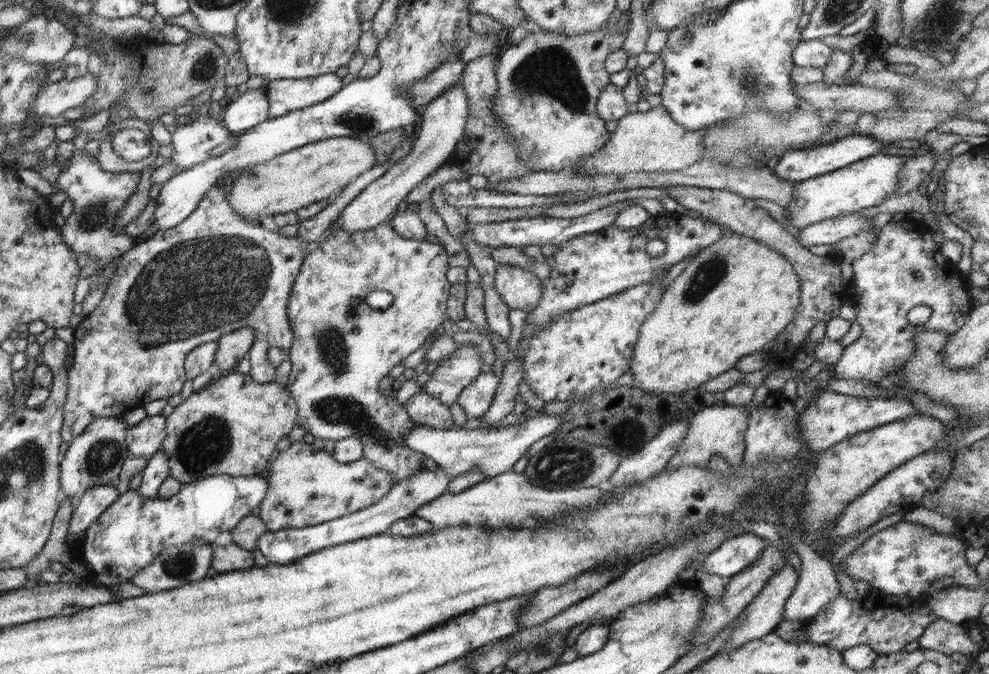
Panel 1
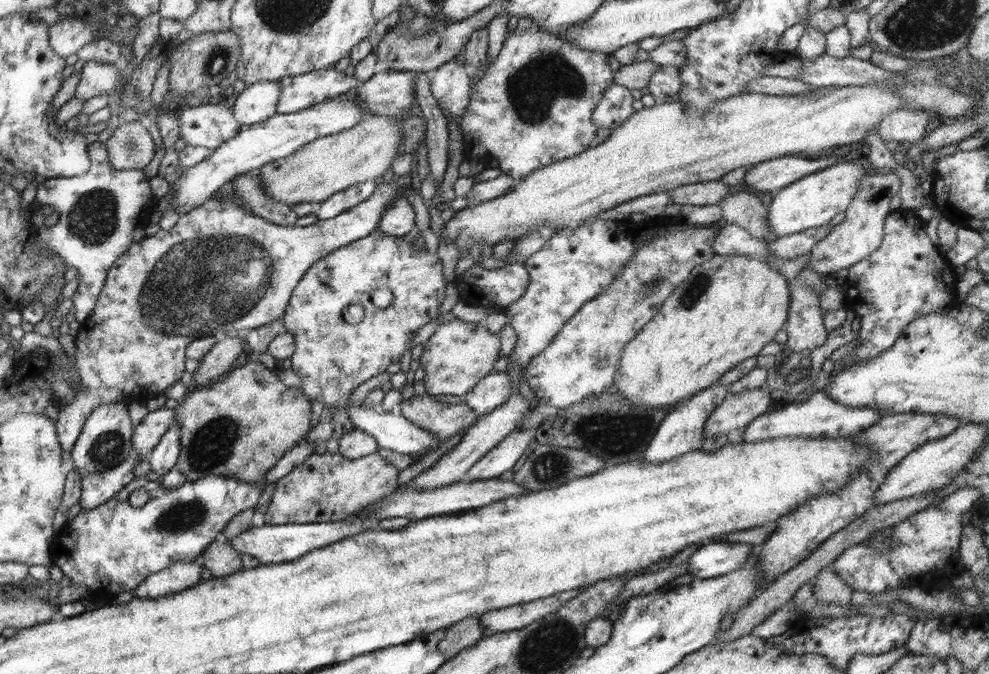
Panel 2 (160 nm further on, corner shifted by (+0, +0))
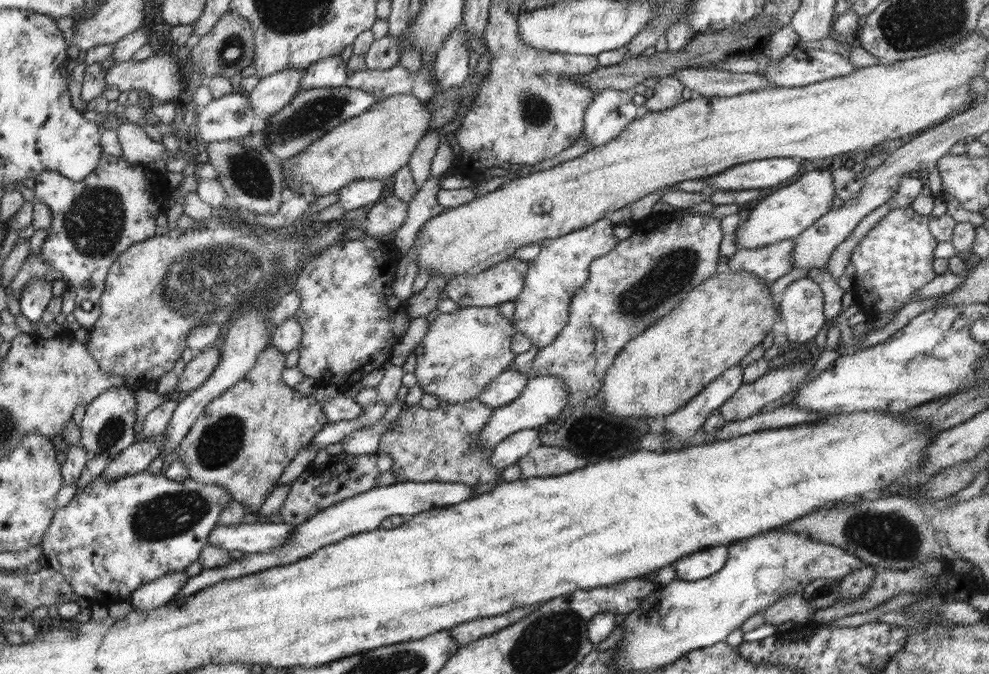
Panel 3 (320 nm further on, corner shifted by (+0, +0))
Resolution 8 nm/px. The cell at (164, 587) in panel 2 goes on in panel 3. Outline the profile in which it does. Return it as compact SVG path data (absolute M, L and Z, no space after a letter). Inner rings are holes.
M185 571L167 574L166 577L148 582L141 589L134 591L129 600L135 610L154 610L174 600L188 580Z

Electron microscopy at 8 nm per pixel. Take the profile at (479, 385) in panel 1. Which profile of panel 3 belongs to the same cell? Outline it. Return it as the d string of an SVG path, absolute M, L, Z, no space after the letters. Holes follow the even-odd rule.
M509 367L490 382L490 385L486 385L486 389L476 399L493 409L506 406L522 394L528 380L524 373Z

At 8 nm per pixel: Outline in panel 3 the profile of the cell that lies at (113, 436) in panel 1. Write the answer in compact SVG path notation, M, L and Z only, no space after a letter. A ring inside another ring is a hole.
M122 386L102 393L100 397L85 406L85 414L80 426L81 443L94 455L107 454L112 460L117 454L134 444L134 420L136 420L137 394L134 388Z

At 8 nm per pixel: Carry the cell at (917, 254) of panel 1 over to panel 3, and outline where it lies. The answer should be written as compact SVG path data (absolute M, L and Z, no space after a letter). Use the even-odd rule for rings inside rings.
M896 207L890 210L871 230L862 238L862 241L851 253L851 264L856 267L853 274L854 304L858 305L869 318L880 316L900 306L902 302L908 303L912 294L928 284L937 274L932 268L934 250L939 241L930 232L929 216L916 213L911 207Z

